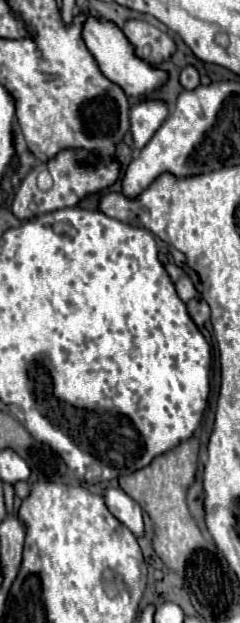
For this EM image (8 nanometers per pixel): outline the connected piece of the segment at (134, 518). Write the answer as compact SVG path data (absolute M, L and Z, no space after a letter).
M108 488L104 494L104 500L110 508L110 512L126 526L134 536L144 536L144 518L142 508L120 488Z

